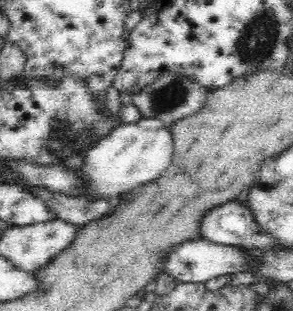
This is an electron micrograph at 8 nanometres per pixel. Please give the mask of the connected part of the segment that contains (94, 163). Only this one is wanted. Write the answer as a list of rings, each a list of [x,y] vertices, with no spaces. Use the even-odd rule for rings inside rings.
[[[144,117],[138,122],[120,123],[107,135],[100,138],[84,154],[80,166],[82,175],[88,181],[89,190],[93,190],[88,199],[108,199],[117,201],[128,189],[145,185],[157,179],[174,157],[174,135],[170,125],[161,118]]]

